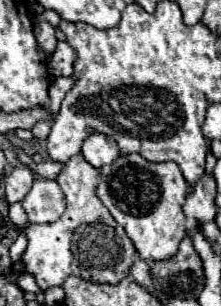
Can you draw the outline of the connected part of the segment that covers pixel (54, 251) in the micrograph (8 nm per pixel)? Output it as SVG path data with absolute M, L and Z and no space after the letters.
M81 154L69 158L61 174L57 176L57 184L67 196L65 214L57 222L29 224L25 228L29 246L21 260L27 272L31 272L37 278L41 290L61 286L65 278L71 274L107 284L117 284L119 280L129 276L129 268L137 258L137 250L125 234L125 230L113 220L109 210L95 196L97 182L99 172Z

